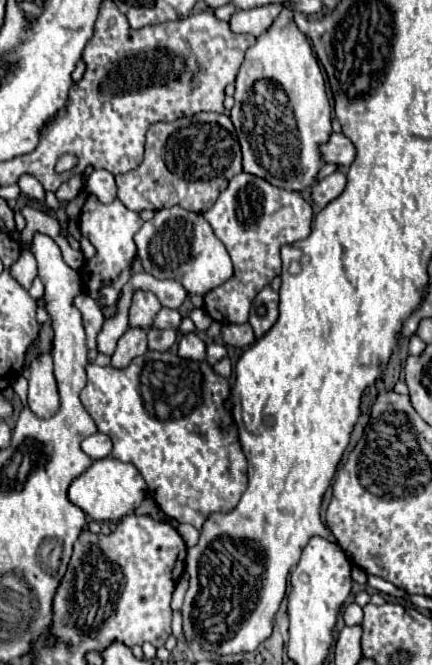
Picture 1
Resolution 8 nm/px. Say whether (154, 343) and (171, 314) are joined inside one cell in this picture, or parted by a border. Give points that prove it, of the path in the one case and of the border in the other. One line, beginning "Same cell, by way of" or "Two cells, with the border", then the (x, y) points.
Two cells, with the border (151, 328), (159, 330), (178, 330)

